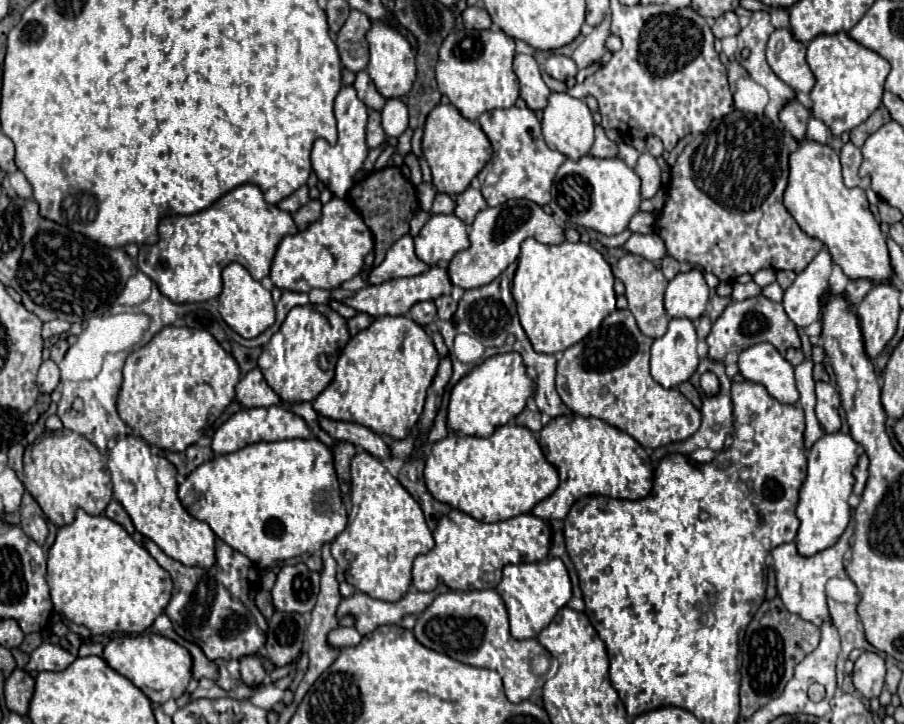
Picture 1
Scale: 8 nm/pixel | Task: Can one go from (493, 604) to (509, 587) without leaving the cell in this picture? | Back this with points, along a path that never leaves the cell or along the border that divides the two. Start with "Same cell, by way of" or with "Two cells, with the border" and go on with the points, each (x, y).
Two cells, with the border (496, 589), (506, 605), (510, 634), (516, 640), (537, 639)

